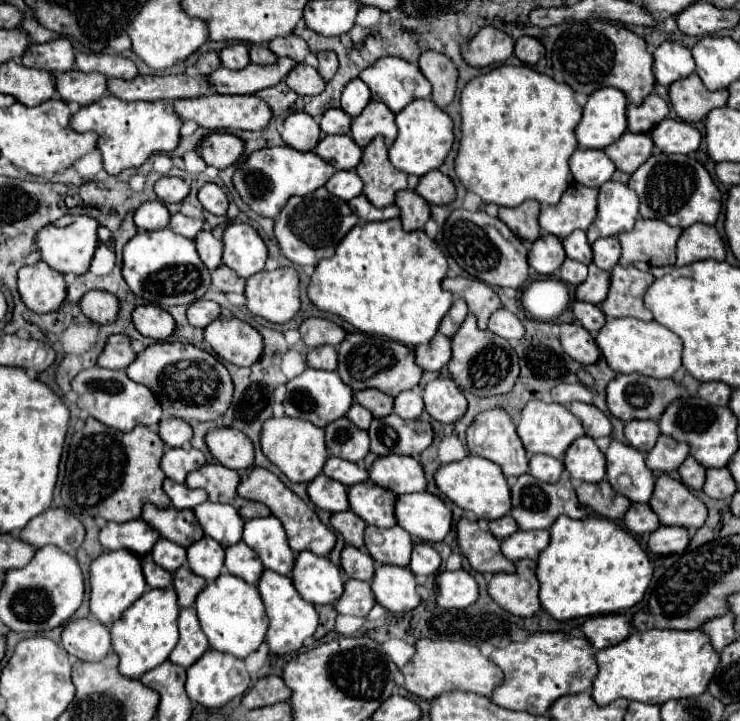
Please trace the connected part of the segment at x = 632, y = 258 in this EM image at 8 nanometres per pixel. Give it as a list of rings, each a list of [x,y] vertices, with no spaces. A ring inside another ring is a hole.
[[[637,219],[635,229],[619,235],[623,255],[619,265],[647,261],[649,265],[675,265],[675,243],[681,227],[671,227],[659,219]]]

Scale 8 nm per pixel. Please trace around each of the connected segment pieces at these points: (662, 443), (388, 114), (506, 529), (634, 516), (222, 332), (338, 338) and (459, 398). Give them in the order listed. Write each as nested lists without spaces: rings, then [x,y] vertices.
[[[659,435],[657,445],[647,453],[645,461],[647,467],[655,473],[671,473],[685,461],[687,455],[689,455],[687,443],[679,443],[669,435]]]
[[[371,101],[363,113],[351,121],[351,137],[359,147],[367,147],[375,135],[383,135],[389,143],[397,137],[395,113],[381,101]]]
[[[505,515],[505,517],[495,519],[495,521],[489,523],[489,531],[491,531],[499,541],[505,539],[505,537],[509,537],[509,535],[513,535],[517,529],[519,529],[519,527],[517,527],[517,521],[515,521],[511,515]]]
[[[631,503],[629,511],[623,517],[627,529],[635,535],[643,535],[643,533],[653,533],[655,529],[661,527],[657,513],[653,513],[653,509],[649,507],[649,503]]]
[[[219,317],[205,327],[205,341],[213,351],[233,365],[253,365],[263,353],[263,337],[237,317]]]
[[[321,317],[305,319],[301,323],[299,331],[301,331],[301,337],[307,347],[319,347],[319,345],[335,345],[337,347],[345,339],[343,327],[339,327],[337,323],[333,323],[329,319],[321,319]]]
[[[435,379],[425,387],[425,409],[441,423],[455,423],[467,411],[467,399],[453,379]]]

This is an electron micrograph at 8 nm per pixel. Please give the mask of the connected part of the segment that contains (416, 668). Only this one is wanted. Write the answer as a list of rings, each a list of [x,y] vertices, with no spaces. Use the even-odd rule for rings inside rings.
[[[419,639],[415,643],[415,655],[413,659],[401,667],[401,673],[405,677],[403,687],[411,693],[417,695],[421,699],[435,699],[437,695],[445,693],[445,691],[471,691],[471,693],[479,693],[489,697],[491,691],[497,687],[497,683],[501,683],[503,675],[501,669],[493,667],[493,663],[489,663],[489,659],[485,655],[481,655],[481,651],[473,645],[467,643],[459,643],[459,641],[433,641],[433,639]]]

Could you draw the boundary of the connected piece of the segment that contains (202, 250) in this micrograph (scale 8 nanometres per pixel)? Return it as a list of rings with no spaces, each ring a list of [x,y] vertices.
[[[201,231],[197,235],[195,243],[197,243],[197,251],[199,251],[201,261],[205,261],[205,265],[211,271],[217,269],[223,263],[221,261],[221,257],[223,257],[223,243],[219,239],[215,239],[211,231]]]

